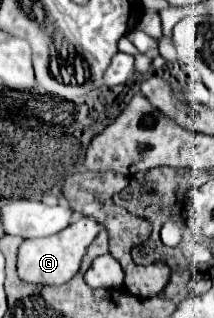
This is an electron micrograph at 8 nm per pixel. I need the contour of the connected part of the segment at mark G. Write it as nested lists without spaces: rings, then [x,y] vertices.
[[[80,217],[76,223],[70,223],[56,235],[42,239],[24,239],[18,251],[18,277],[24,283],[36,285],[62,285],[70,281],[80,269],[80,261],[88,249],[88,245],[98,235],[100,225],[92,217]]]

